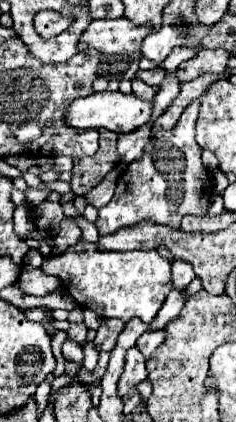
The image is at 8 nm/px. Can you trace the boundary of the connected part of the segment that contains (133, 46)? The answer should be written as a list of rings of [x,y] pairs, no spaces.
[[[115,18],[115,20],[93,20],[85,32],[79,38],[79,50],[85,48],[93,48],[99,50],[105,60],[99,60],[99,70],[97,76],[107,78],[107,80],[133,80],[135,72],[139,70],[139,60],[141,60],[141,52],[139,52],[139,42],[143,42],[143,38],[151,34],[151,28],[147,26],[135,26],[131,24],[131,20],[127,18]]]

